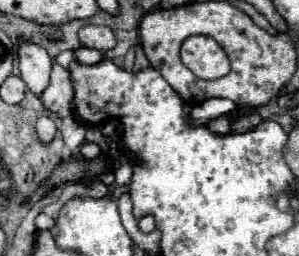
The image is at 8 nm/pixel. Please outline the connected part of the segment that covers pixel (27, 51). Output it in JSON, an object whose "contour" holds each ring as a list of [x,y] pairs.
{"contour":[[[20,38],[20,42],[18,42],[18,66],[22,72],[22,80],[26,82],[26,86],[34,94],[40,94],[48,86],[52,58],[48,56],[48,52],[42,46]]]}

